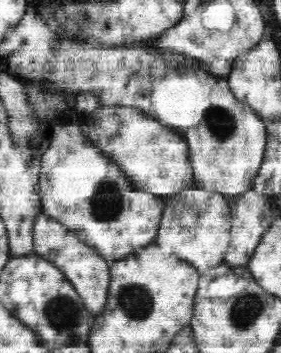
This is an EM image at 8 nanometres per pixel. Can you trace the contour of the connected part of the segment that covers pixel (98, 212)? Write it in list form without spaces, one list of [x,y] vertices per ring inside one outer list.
[[[76,120],[58,125],[44,152],[38,187],[44,215],[58,220],[111,262],[156,239],[164,211],[163,196],[134,186],[126,174],[89,141]]]

